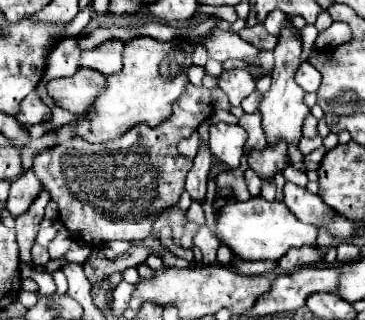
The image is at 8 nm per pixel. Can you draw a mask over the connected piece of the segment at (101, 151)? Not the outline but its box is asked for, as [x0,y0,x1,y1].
[34,85,212,247]

